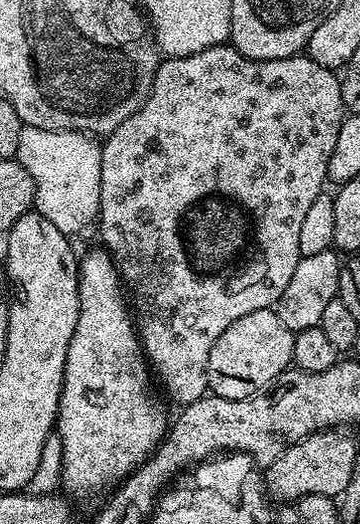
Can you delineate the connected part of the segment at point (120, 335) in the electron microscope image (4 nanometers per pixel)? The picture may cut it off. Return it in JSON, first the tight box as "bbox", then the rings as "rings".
{"bbox":[56,248,168,498],"rings":[[[97,248],[91,253],[83,252],[78,262],[80,315],[76,319],[72,343],[68,345],[68,359],[64,363],[64,383],[56,422],[56,436],[62,440],[64,447],[61,488],[67,489],[65,492],[71,498],[94,497],[97,493],[105,494],[113,490],[119,482],[153,456],[168,432],[166,409],[154,394],[152,370],[146,354],[142,352],[142,342],[138,340],[134,319],[124,296],[122,278],[118,275],[114,258],[105,248]]]}

